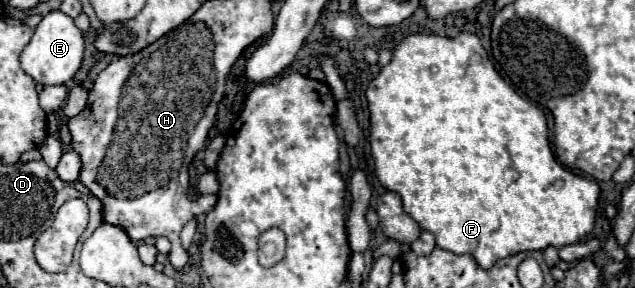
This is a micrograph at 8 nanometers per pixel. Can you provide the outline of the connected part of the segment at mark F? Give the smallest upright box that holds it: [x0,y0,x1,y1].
[366,32,600,268]

